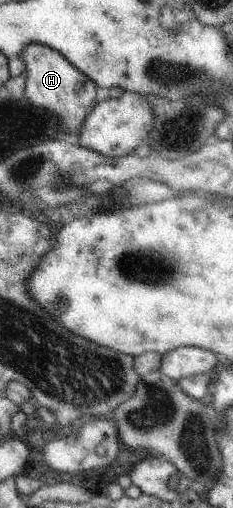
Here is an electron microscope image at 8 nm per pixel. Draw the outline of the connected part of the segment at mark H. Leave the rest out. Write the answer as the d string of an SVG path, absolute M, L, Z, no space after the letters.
M29 43L23 49L20 58L25 63L27 71L24 96L29 99L31 105L41 107L41 109L53 113L59 119L61 129L65 131L65 135L70 137L68 140L75 140L79 133L81 133L81 129L83 129L86 117L100 102L103 93L97 88L92 79L88 79L79 69L73 67L63 55L53 51L47 45Z

